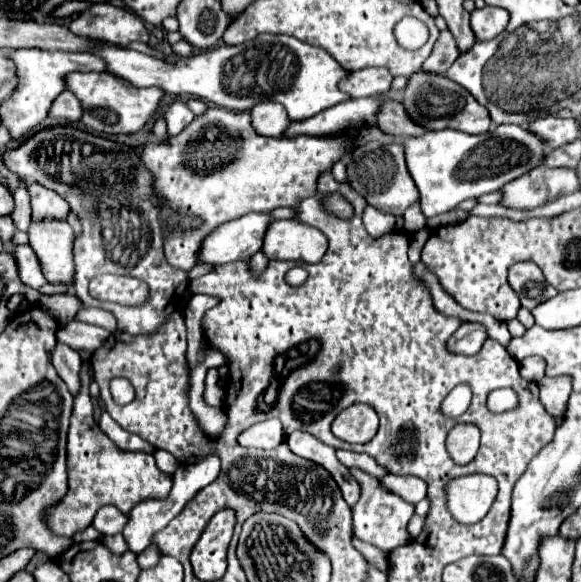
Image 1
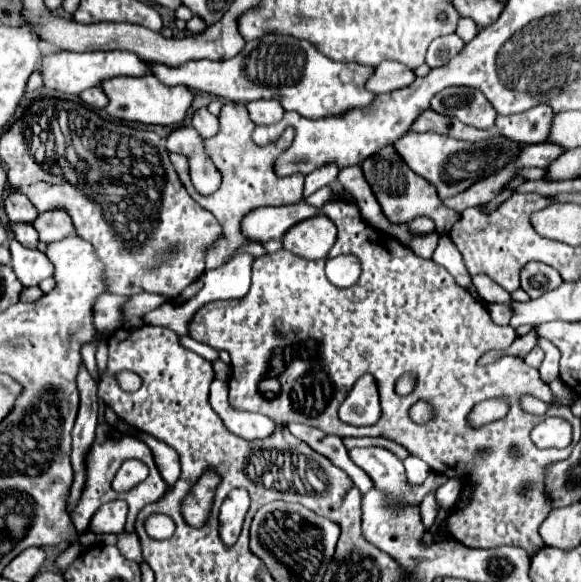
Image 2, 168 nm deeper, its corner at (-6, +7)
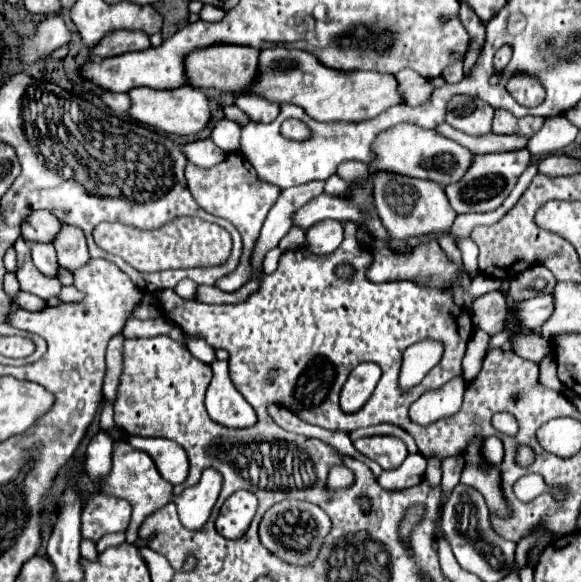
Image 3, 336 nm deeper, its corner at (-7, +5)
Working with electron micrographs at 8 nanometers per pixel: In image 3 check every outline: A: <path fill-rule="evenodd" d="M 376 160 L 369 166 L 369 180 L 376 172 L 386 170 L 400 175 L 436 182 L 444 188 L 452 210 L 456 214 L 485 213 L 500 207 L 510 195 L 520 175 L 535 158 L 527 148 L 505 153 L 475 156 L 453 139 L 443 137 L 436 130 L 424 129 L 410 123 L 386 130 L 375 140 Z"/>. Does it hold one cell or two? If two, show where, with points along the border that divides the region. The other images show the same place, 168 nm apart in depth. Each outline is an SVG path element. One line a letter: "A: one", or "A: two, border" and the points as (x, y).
A: two, border (475, 156), (466, 173), (457, 182), (448, 184), (444, 188)

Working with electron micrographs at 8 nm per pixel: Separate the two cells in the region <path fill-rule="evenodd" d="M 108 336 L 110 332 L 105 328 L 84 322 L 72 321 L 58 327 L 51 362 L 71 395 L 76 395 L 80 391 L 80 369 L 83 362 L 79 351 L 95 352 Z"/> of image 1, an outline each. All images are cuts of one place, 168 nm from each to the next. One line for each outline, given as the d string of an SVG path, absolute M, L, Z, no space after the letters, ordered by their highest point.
M72 321L58 327L56 339L61 343L73 347L75 351L86 350L93 353L104 344L105 339L110 336L110 332L94 324Z
M57 340L52 348L51 362L71 395L76 395L80 391L80 369L83 363L79 351Z

